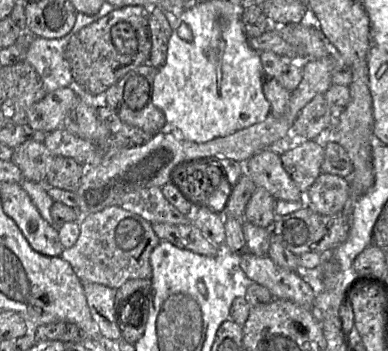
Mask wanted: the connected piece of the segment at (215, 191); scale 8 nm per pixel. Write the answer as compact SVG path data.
M216 157L198 158L178 164L171 182L195 207L224 213L233 185Z

